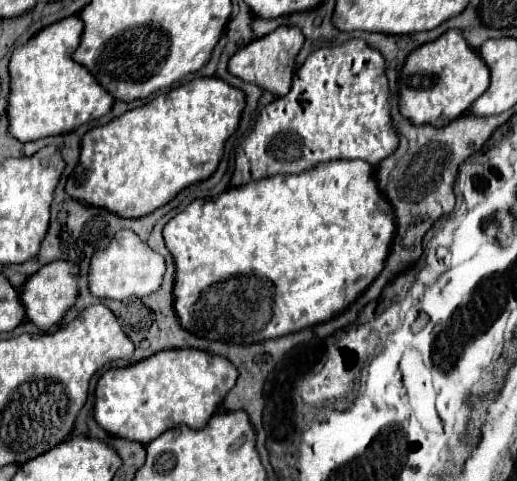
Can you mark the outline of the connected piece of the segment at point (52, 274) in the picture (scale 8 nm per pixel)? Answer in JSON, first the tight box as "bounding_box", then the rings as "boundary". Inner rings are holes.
{"bounding_box":[22,261,80,331],"boundary":[[[68,261],[46,263],[24,285],[22,303],[26,307],[26,317],[42,331],[48,331],[52,325],[60,323],[62,317],[78,299],[78,281],[80,281],[80,267],[76,267],[76,263],[68,263]]]}

